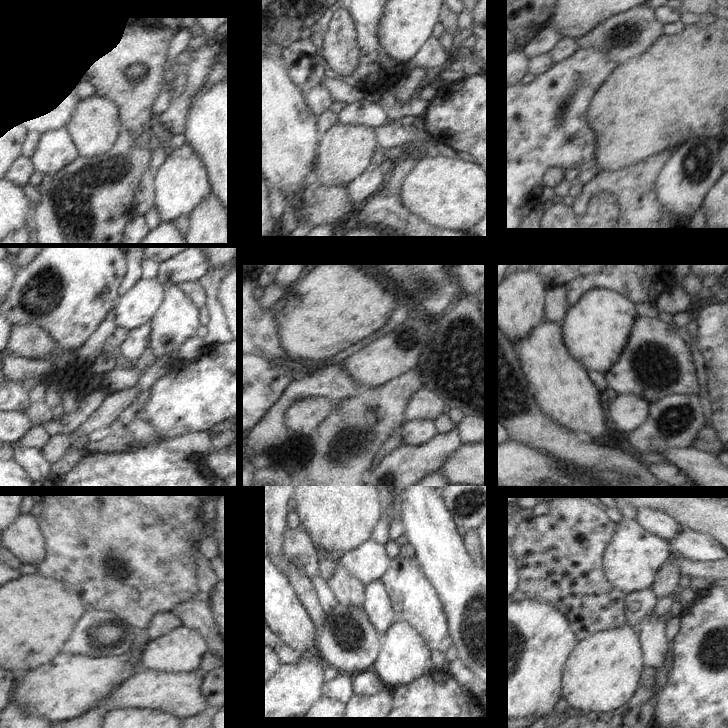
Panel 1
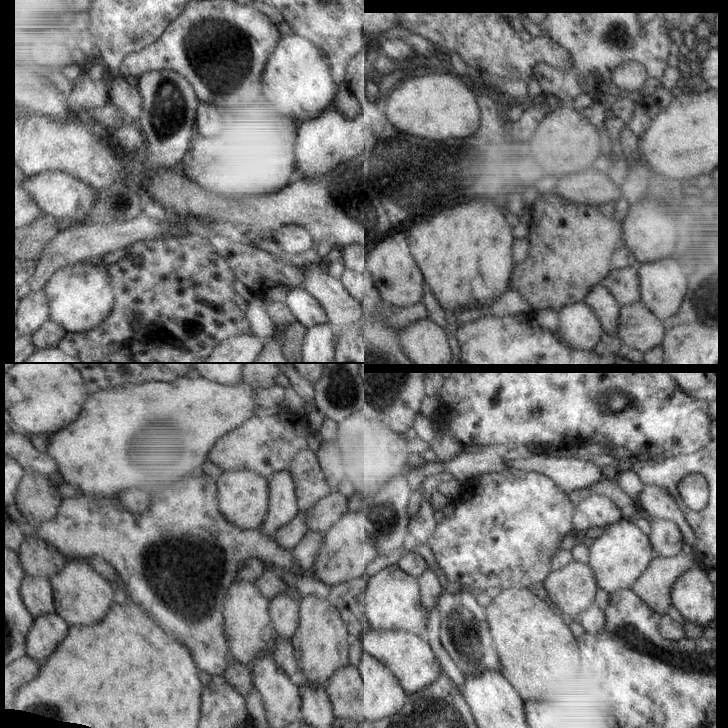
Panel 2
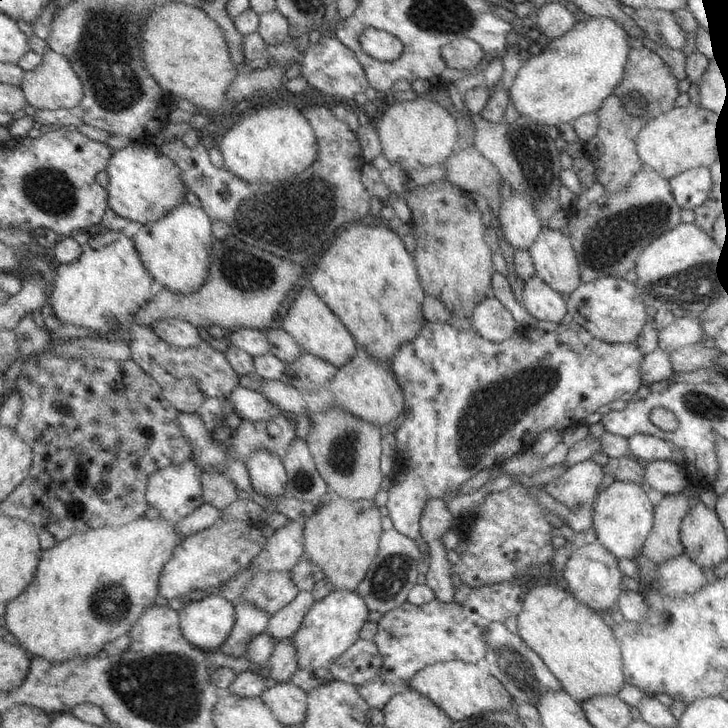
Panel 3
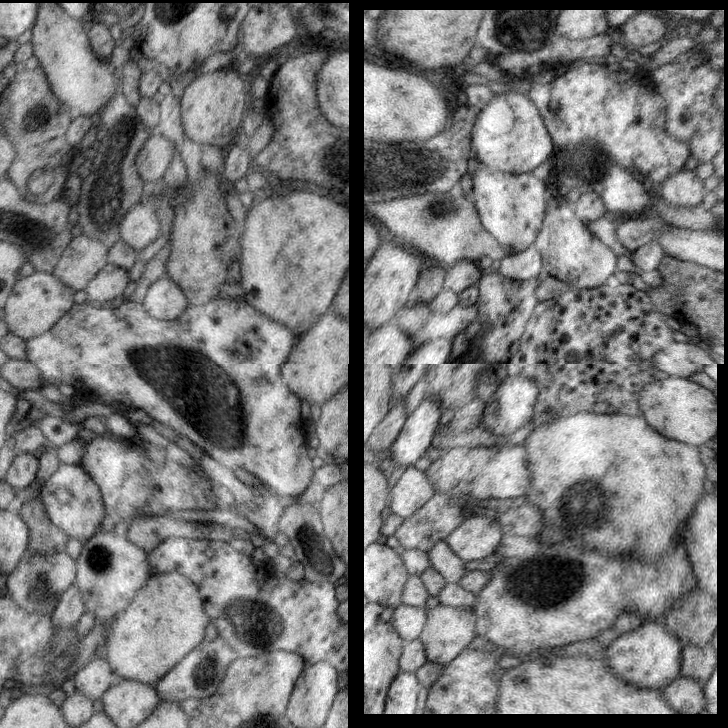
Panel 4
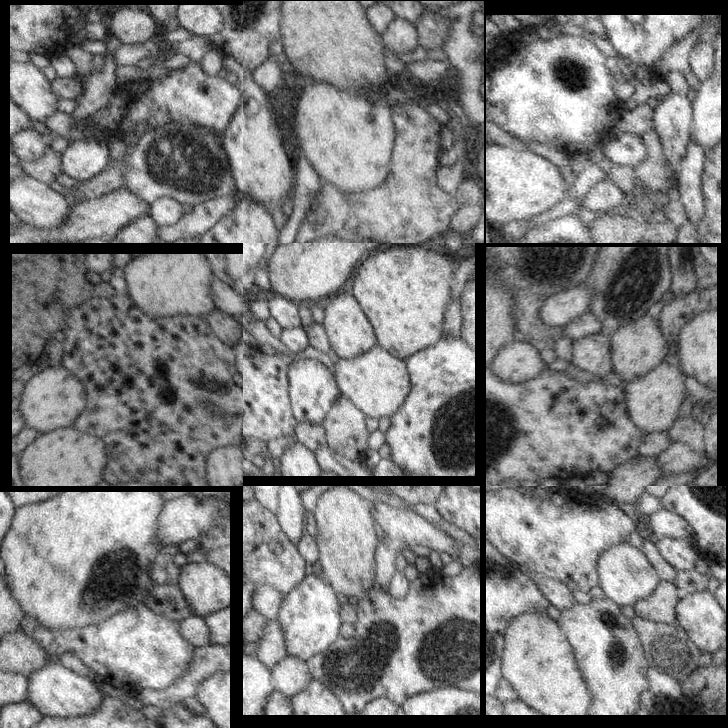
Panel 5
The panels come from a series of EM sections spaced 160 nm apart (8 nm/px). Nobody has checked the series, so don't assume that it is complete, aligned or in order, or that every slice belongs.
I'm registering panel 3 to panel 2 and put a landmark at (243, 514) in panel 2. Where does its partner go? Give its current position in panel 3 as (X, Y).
(213, 627)

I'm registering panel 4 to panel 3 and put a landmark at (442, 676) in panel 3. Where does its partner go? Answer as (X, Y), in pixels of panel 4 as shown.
(283, 658)

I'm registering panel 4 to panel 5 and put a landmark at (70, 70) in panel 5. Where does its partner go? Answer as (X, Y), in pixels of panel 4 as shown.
(707, 75)

